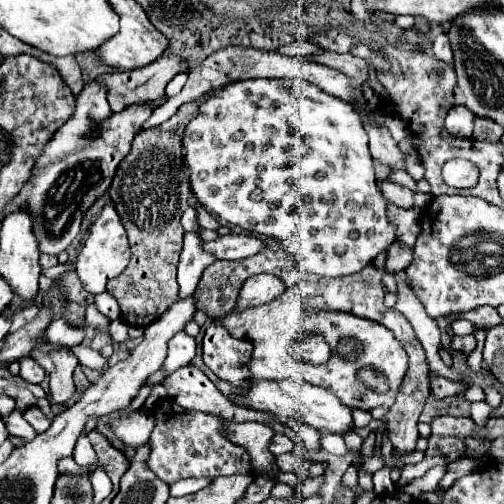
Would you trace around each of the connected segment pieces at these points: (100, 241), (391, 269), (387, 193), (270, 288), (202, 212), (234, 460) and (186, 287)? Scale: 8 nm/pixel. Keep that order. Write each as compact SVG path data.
M106 205L100 213L100 217L94 221L92 231L76 259L76 273L82 281L82 287L90 293L90 295L98 295L106 289L106 283L114 277L118 277L130 259L130 247L128 247L128 237L126 237L126 229L120 223L118 213L114 211L112 205Z
M396 241L396 243L388 249L388 257L386 257L386 273L396 275L396 273L404 271L404 269L410 265L412 255L414 255L414 251L412 251L408 245Z
M382 181L380 183L380 191L382 191L382 195L390 203L394 203L398 207L406 207L406 209L414 207L414 195L412 195L412 191L408 191L402 185L396 185L396 183L390 183L390 181Z
M254 275L245 281L242 293L238 297L238 307L256 307L268 303L284 291L284 283L280 283L274 275Z
M196 205L196 217L198 217L198 223L204 227L204 229L218 229L220 223L202 207L202 205Z
M166 401L158 411L156 411L156 427L150 437L150 459L148 467L164 481L164 483L174 483L178 479L188 479L188 477L218 477L218 475L234 475L234 473L250 473L250 455L244 447L236 447L226 439L226 421L214 415L204 415L200 411L176 411L176 405L172 401Z
M198 231L184 235L184 249L178 263L180 299L188 299L194 293L202 271L214 261L214 257L210 253L204 253L204 249L200 247L202 247L202 239Z

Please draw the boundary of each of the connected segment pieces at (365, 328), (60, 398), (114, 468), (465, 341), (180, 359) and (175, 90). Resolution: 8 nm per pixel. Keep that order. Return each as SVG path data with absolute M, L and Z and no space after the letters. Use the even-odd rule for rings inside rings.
M314 313L312 319L308 319L302 325L302 337L304 333L322 333L326 343L330 345L330 359L322 365L306 365L302 367L302 377L304 381L324 387L326 391L334 393L346 407L352 409L362 409L362 411L372 411L376 407L390 407L396 399L398 387L408 371L408 355L406 351L400 347L398 339L394 337L394 333L378 323L372 323L368 319L360 319L356 315L350 313ZM360 369L376 369L380 373L386 375L388 379L388 391L386 393L376 393L370 387L366 387L360 379L358 379L358 371Z
M60 349L52 353L42 353L42 351L32 351L32 359L36 359L46 373L50 375L50 405L66 405L74 399L76 395L76 385L70 383L72 371L78 365L78 359L74 357L72 351Z
M90 431L90 443L92 443L92 447L94 447L100 463L104 465L108 477L112 479L112 485L114 485L114 489L110 493L110 501L112 501L116 497L118 489L120 489L118 487L120 477L128 471L130 461L126 459L126 455L122 451L118 451L116 447L112 447L112 443L104 435L100 435L98 431Z
M472 335L468 337L454 337L454 349L462 351L462 353L472 353L476 349L476 339Z
M178 331L178 333L170 339L168 357L166 357L164 367L168 369L168 373L172 373L172 371L178 369L178 367L190 365L190 361L194 359L194 355L196 355L196 339L190 337L190 335L186 335L184 331Z
M186 73L176 75L176 77L168 83L168 87L166 87L166 97L174 97L174 95L178 95L178 93L182 91L182 87L184 87L186 79L188 79L188 75L186 75Z

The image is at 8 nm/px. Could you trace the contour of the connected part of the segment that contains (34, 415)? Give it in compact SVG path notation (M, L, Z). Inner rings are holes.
M34 407L34 409L28 409L26 413L24 413L24 419L36 429L36 433L42 433L42 431L46 431L48 427L50 427L50 419L38 409L38 407Z

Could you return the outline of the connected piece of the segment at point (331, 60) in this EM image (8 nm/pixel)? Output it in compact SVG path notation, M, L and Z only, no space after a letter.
M320 51L314 55L308 55L306 59L310 59L312 63L322 63L326 67L338 69L344 75L350 75L350 79L354 79L354 83L362 85L368 79L368 65L364 59L354 57L354 55L340 55L340 53L332 53L332 51Z

